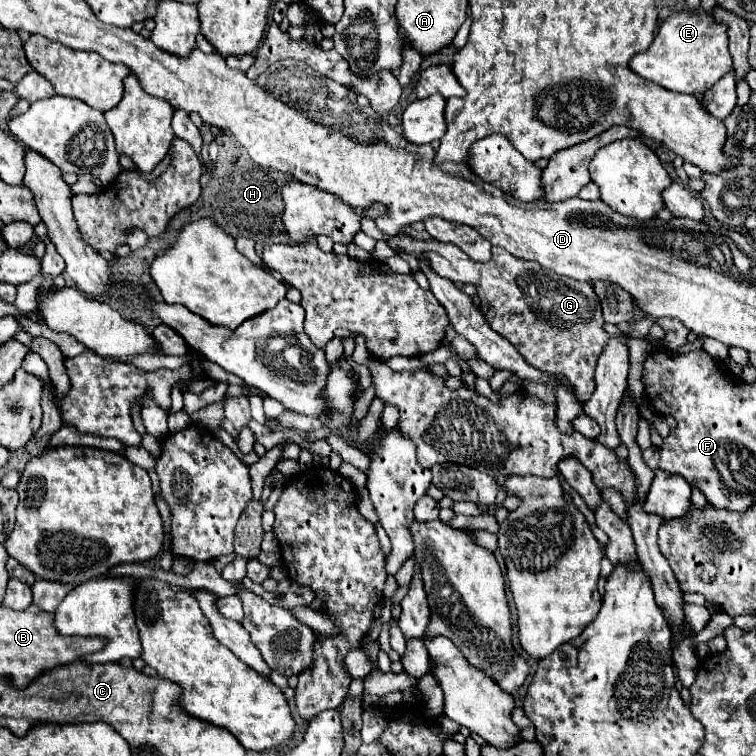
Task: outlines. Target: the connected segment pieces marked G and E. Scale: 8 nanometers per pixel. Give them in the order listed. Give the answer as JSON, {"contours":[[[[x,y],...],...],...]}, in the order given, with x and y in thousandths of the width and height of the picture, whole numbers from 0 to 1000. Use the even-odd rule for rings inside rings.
{"contours":[[[[489,287],[479,290],[479,306],[497,319],[513,319],[513,324],[524,335],[537,335],[553,345],[566,348],[571,358],[577,358],[577,364],[587,369],[627,374],[638,396],[635,411],[648,433],[667,448],[672,448],[704,485],[749,499],[757,507],[762,528],[767,528],[767,533],[775,533],[780,528],[788,512],[786,488],[796,459],[804,451],[804,443],[796,438],[799,422],[794,396],[780,374],[746,369],[733,358],[714,353],[714,348],[680,340],[661,327],[653,329],[651,345],[624,348],[598,321],[577,316],[561,319],[537,311],[508,311]],[[651,348],[656,348],[659,356]]],[[[929,12],[894,15],[873,33],[860,62],[836,75],[833,91],[847,102],[876,112],[884,120],[931,123],[968,91],[960,36],[958,30],[947,30],[944,20]]]]}

